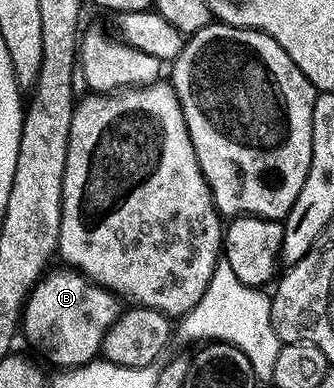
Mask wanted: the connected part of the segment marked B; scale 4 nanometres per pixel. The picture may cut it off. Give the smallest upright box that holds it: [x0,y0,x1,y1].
[21,269,121,368]

